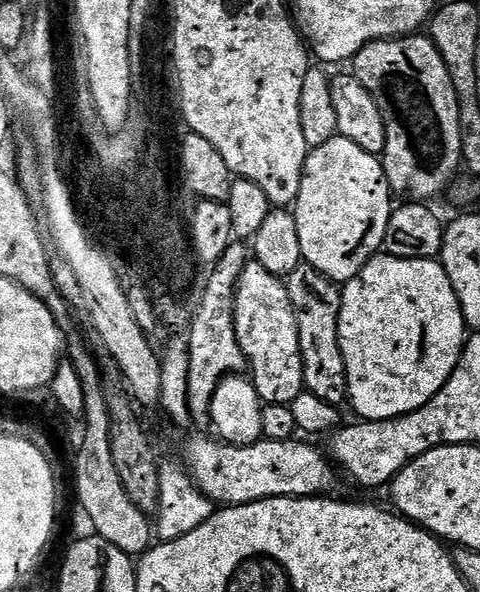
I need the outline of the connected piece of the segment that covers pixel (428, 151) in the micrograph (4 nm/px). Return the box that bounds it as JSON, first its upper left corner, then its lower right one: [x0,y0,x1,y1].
[354,35,462,203]

